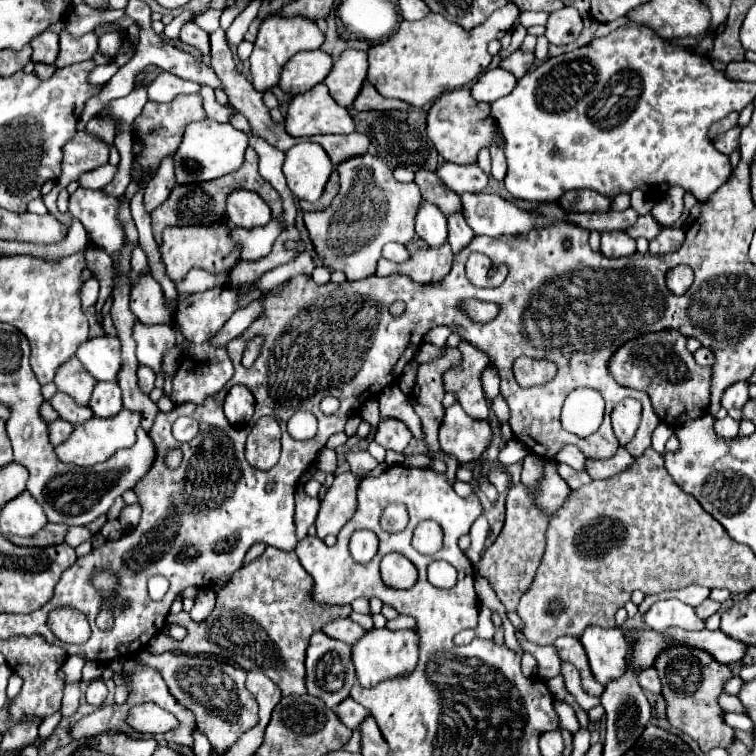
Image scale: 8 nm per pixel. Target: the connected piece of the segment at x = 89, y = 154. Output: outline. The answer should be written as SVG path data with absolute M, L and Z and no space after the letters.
M85 132L75 134L75 138L63 150L63 164L61 164L61 176L58 178L58 185L43 196L43 202L45 202L49 214L53 214L61 224L71 226L73 216L69 212L57 210L59 192L71 182L79 180L81 174L85 174L93 168L105 166L107 162L109 162L109 146L107 144L103 144L101 140L97 140Z

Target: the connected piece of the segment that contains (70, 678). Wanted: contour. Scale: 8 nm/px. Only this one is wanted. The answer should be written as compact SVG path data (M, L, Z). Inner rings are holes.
M69 656L61 670L65 672L65 684L71 684L71 682L79 682L81 680L81 668L83 668L85 660L81 656Z

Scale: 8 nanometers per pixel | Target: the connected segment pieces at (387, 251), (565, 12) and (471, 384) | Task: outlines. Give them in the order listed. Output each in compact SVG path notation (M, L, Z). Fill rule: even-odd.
M387 244L383 248L383 258L391 260L391 262L405 262L409 258L407 246L403 246L403 244Z
M561 8L553 14L549 14L549 22L545 26L545 36L551 44L557 46L567 46L575 42L583 30L583 20L575 8Z
M463 340L459 348L463 352L463 364L447 372L447 392L457 392L459 404L469 416L485 420L489 416L489 404L481 386L481 372L489 364L489 354L475 348L467 340Z

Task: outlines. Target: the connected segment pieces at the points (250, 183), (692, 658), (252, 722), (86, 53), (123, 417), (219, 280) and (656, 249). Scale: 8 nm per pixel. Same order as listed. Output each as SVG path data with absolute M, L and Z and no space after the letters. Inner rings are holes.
M247 148L245 162L243 162L243 168L239 168L239 172L231 172L231 176L223 176L219 180L209 180L209 182L199 182L199 184L177 184L171 190L171 196L151 212L151 226L153 226L155 242L161 246L163 228L167 228L167 226L191 226L191 224L211 226L211 224L217 224L217 220L223 222L223 218L227 218L225 200L233 190L257 192L269 204L269 208L273 210L273 216L279 216L279 212L283 210L281 196L267 180L261 178L261 174L257 170L257 162L259 162L257 152L253 148Z
M675 644L675 648L671 646L667 652L657 656L655 668L663 686L661 694L667 704L667 722L693 738L703 754L715 746L729 748L735 740L735 730L725 724L725 712L717 698L725 692L725 682L733 678L731 668L723 662L717 662L709 652L683 644Z
M143 650L135 654L135 658L141 664L147 664L151 668L159 668L161 676L165 678L165 684L169 686L169 692L189 710L195 712L197 728L209 738L211 746L217 752L227 752L227 748L249 728L259 724L259 706L253 700L253 696L245 690L245 676L247 672L241 668L235 668L231 664L219 662L211 656L187 656L187 654L173 654L165 652L159 656L153 656L151 652Z
M61 32L61 52L55 60L55 68L65 68L83 60L91 60L93 54L97 52L97 36L93 32L73 38L69 32Z
M121 410L113 418L97 418L93 416L91 420L83 422L81 426L75 428L75 432L69 436L69 440L63 446L57 446L57 456L63 462L73 462L79 466L95 466L107 458L111 458L119 448L127 448L135 444L135 430L139 428L141 416L131 410Z
M191 270L177 286L177 292L179 294L185 294L185 292L203 292L203 290L209 290L209 288L217 288L217 286L223 286L229 282L229 274L231 270L227 272L219 272L219 274L211 274L211 272L205 272L205 270Z
M663 228L659 236L655 236L649 242L649 252L651 254L669 254L679 250L679 246L685 242L685 232L681 228Z

